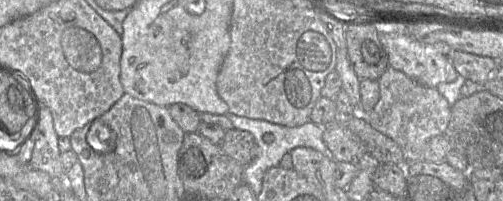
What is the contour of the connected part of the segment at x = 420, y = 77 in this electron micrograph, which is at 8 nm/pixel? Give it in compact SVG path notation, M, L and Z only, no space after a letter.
M379 33L379 40L386 51L388 65L423 86L436 88L439 84L455 81L459 76L453 65L455 50L445 43L422 43L407 33Z

